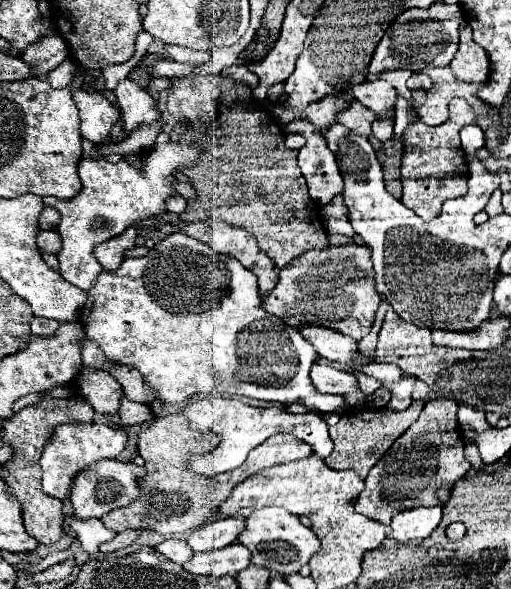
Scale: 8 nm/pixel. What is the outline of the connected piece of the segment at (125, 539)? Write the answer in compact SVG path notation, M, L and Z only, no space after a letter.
M124 530L124 532L116 534L116 538L112 542L104 542L104 546L100 546L100 552L114 552L114 550L126 548L136 540L136 534L138 534L136 530Z

